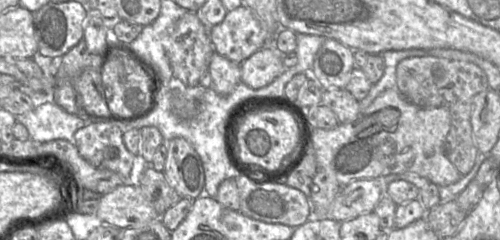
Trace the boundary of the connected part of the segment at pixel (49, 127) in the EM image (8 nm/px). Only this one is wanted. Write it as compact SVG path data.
M46 102L33 110L17 115L16 122L23 124L29 137L36 143L64 139L75 144L75 132L88 125L77 115L66 112L55 102Z

